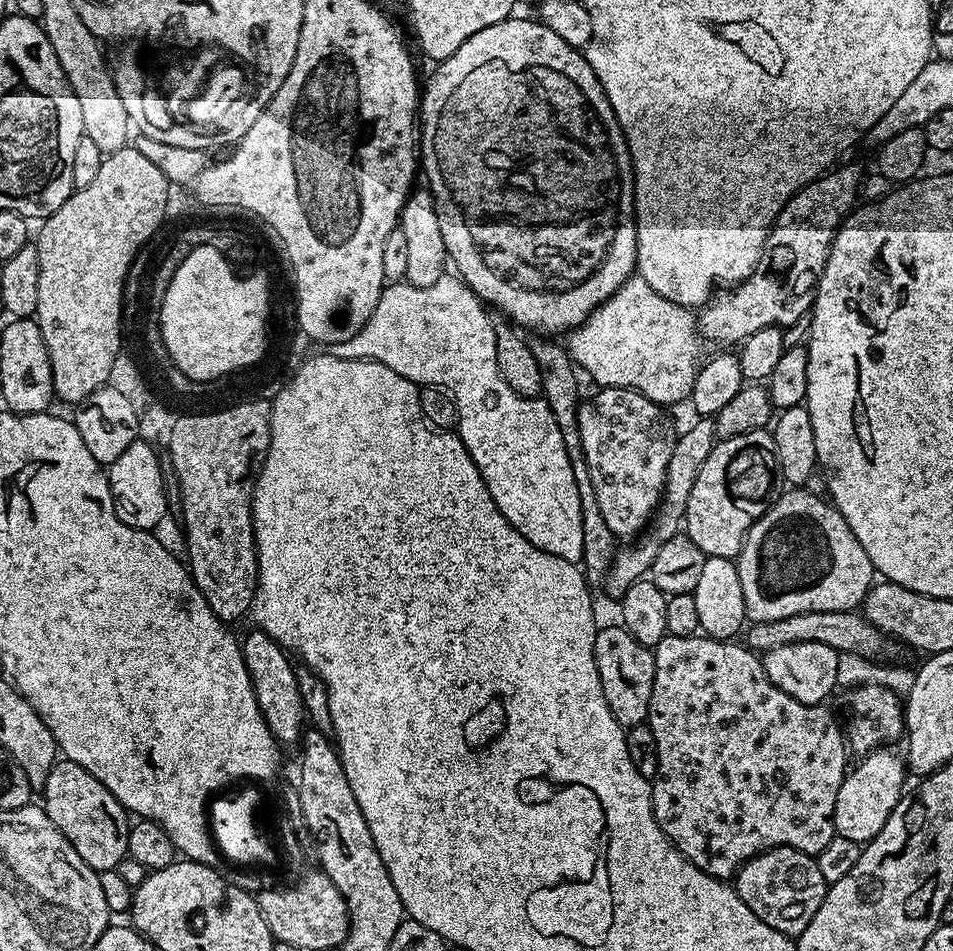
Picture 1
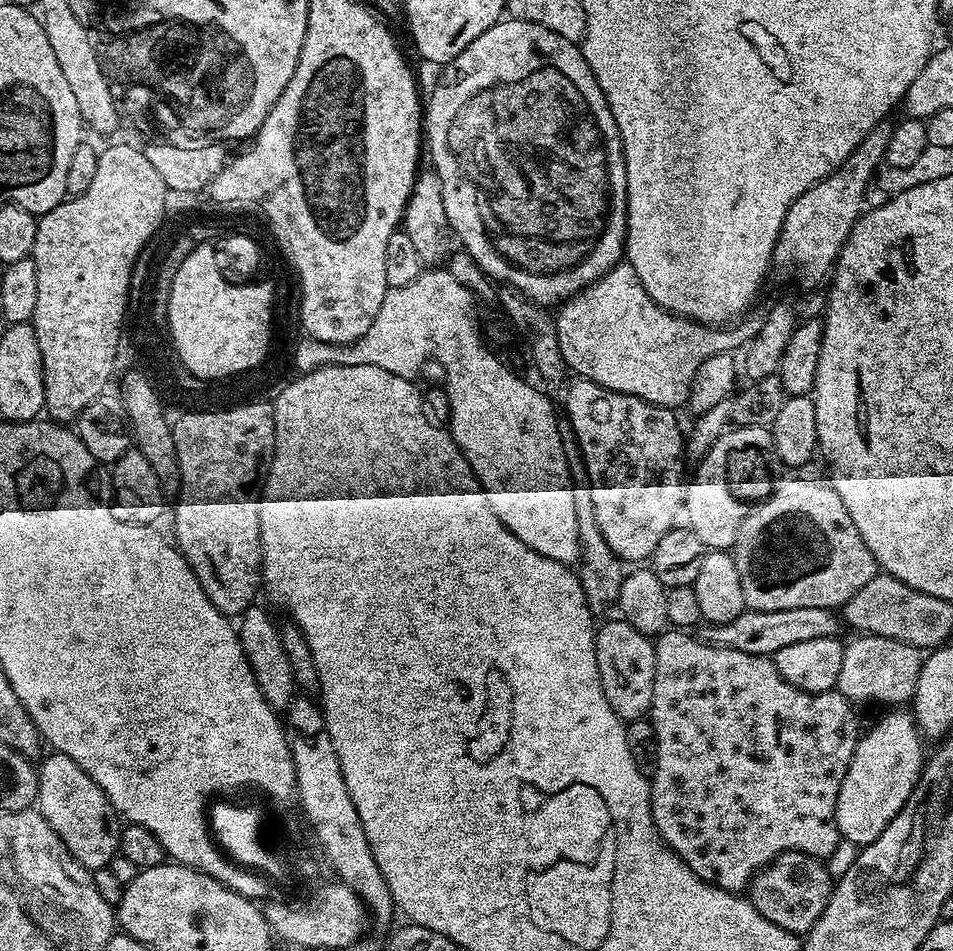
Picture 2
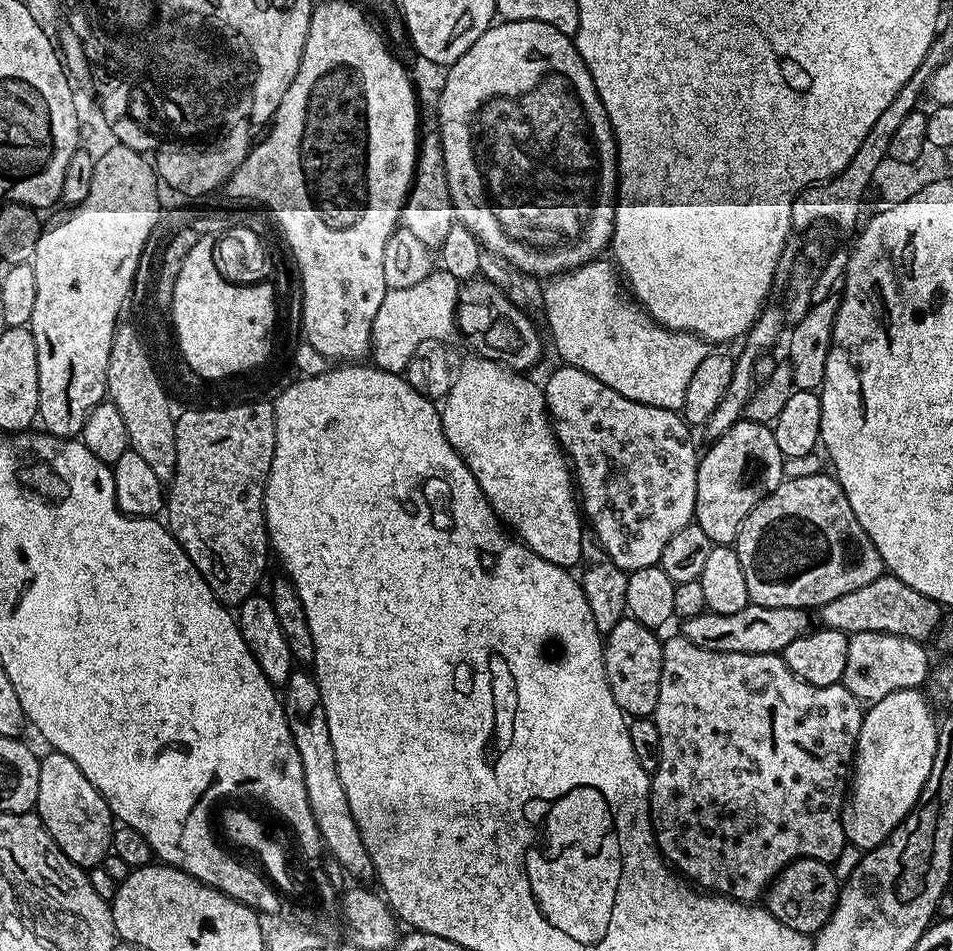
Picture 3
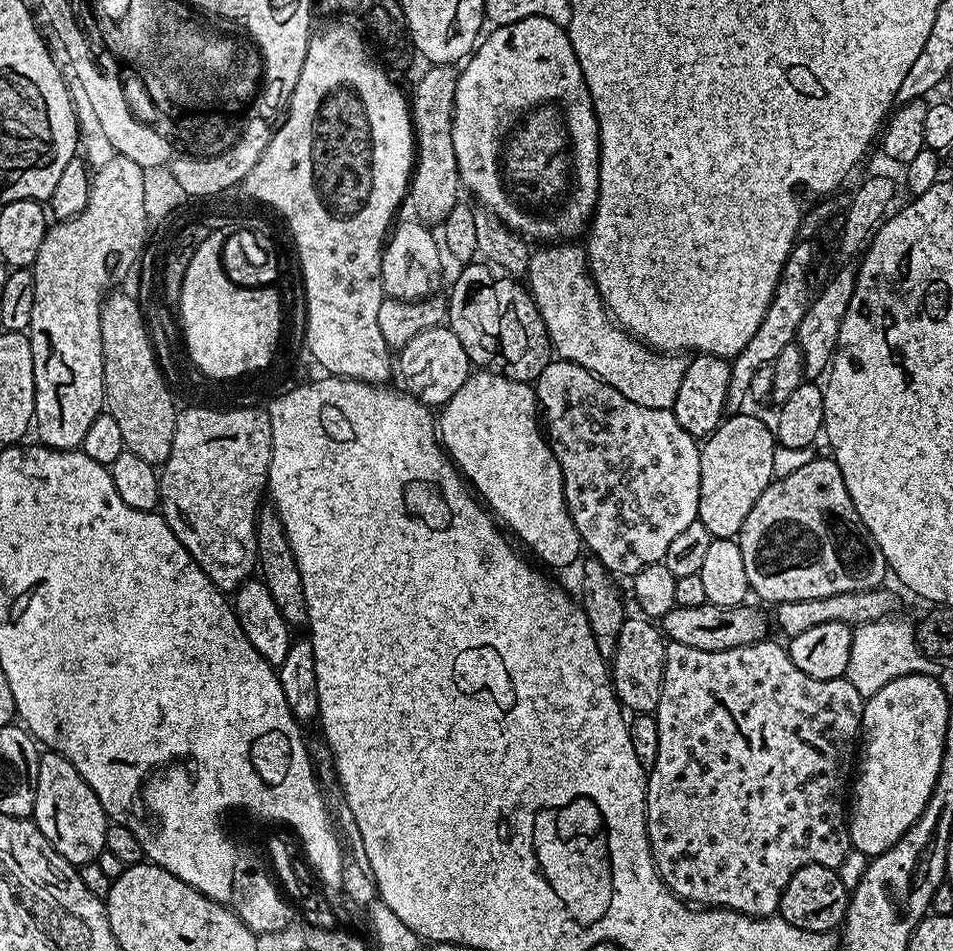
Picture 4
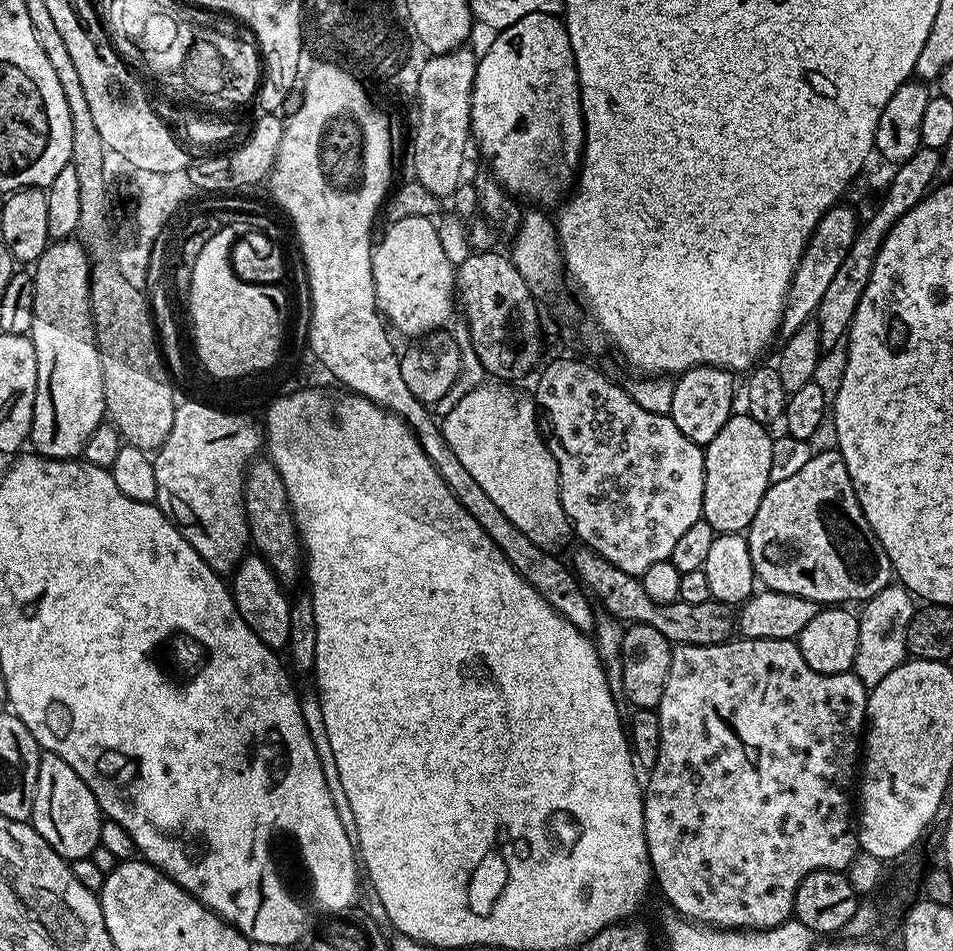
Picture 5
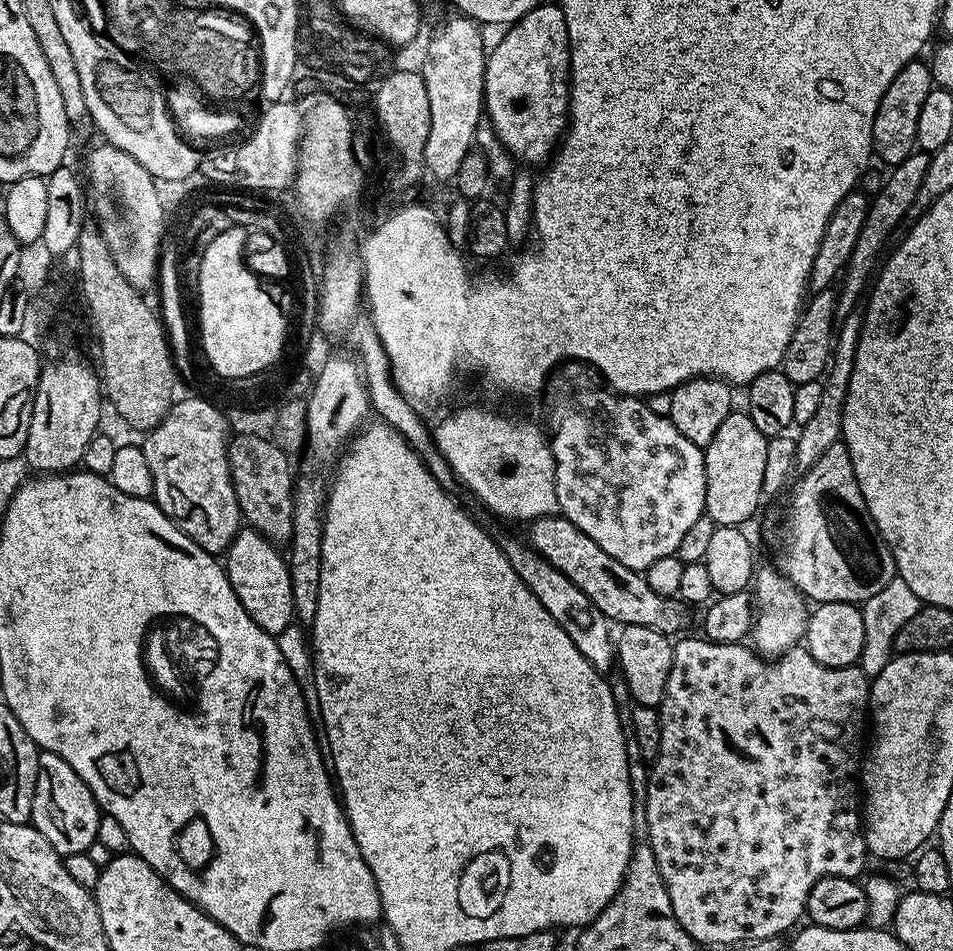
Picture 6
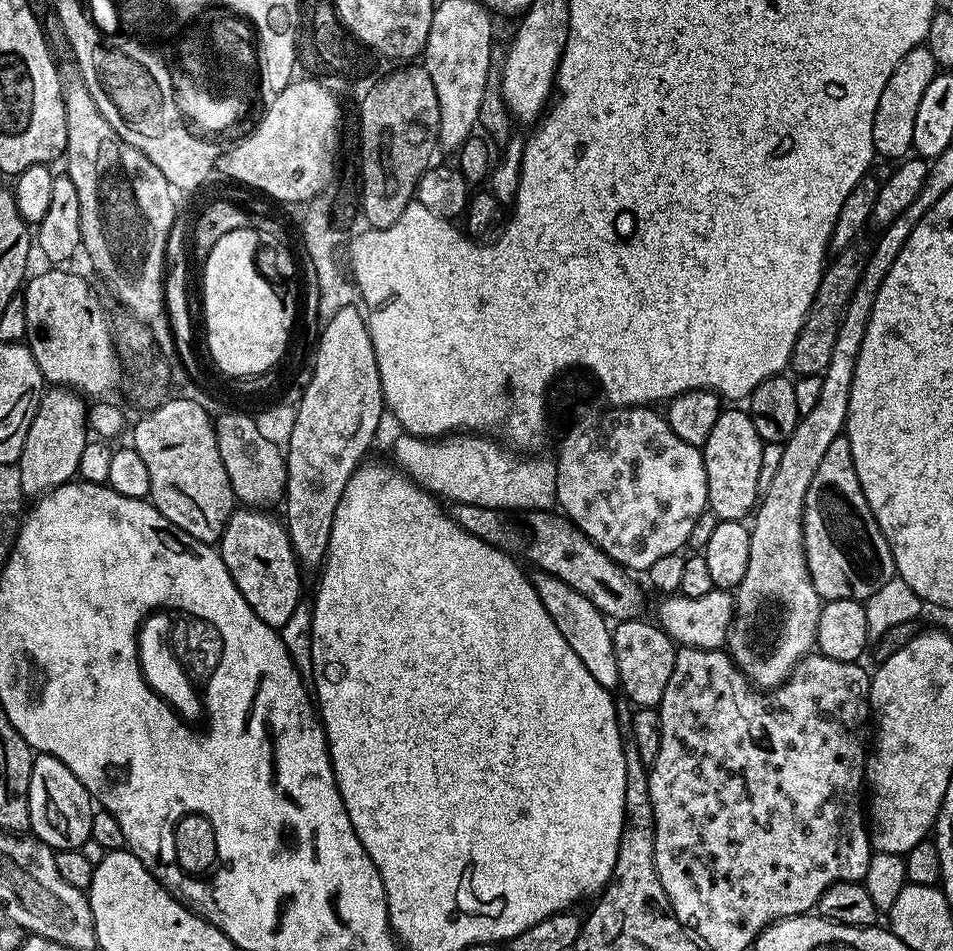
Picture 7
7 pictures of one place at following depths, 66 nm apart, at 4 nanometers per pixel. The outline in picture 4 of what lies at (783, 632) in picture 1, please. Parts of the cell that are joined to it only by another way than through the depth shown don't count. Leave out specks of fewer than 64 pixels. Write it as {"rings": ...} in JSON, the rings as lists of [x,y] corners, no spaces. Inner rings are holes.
{"rings":[[[745,602],[738,606],[714,606],[707,603],[702,606],[676,606],[662,617],[662,632],[671,643],[682,646],[694,646],[694,650],[734,650],[738,646],[750,646],[769,635],[768,628],[764,625],[764,616],[756,608],[751,608],[751,603]]]}

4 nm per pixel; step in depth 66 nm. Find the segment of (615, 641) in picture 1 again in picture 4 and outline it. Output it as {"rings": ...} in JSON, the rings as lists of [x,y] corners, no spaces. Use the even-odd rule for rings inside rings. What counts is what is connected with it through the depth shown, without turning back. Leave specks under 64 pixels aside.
{"rings":[[[628,618],[618,633],[617,648],[610,659],[612,688],[616,698],[629,713],[655,713],[664,681],[665,637],[661,629],[647,618]]]}

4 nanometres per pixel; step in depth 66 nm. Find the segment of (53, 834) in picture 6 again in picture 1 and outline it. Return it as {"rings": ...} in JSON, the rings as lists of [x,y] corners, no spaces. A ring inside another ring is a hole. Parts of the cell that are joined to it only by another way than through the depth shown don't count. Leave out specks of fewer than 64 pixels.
{"rings":[[[67,758],[57,759],[50,770],[42,789],[42,807],[50,822],[62,830],[62,834],[82,854],[82,862],[89,864],[95,872],[110,872],[116,869],[128,855],[129,813],[120,805],[118,798],[94,778],[82,766]]]}

